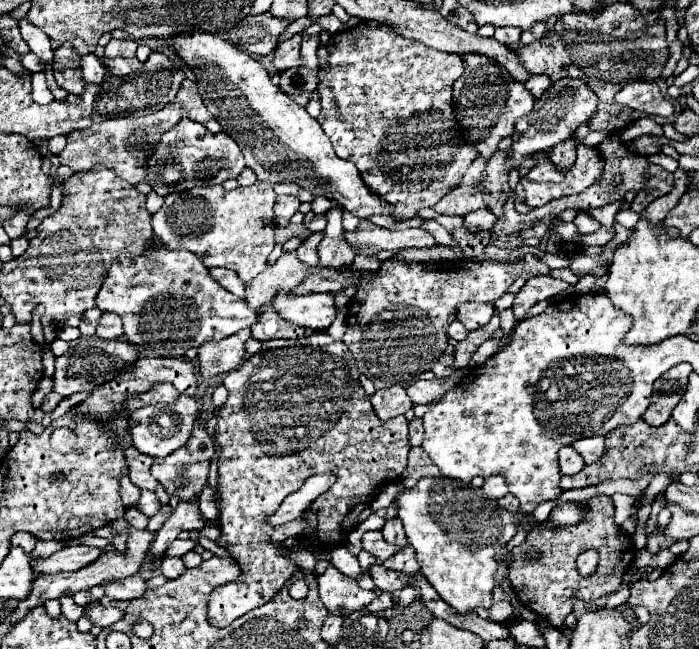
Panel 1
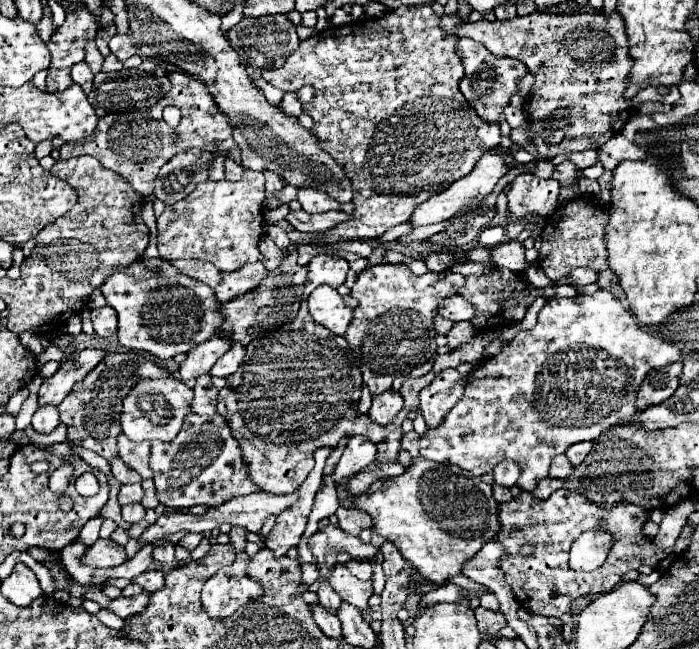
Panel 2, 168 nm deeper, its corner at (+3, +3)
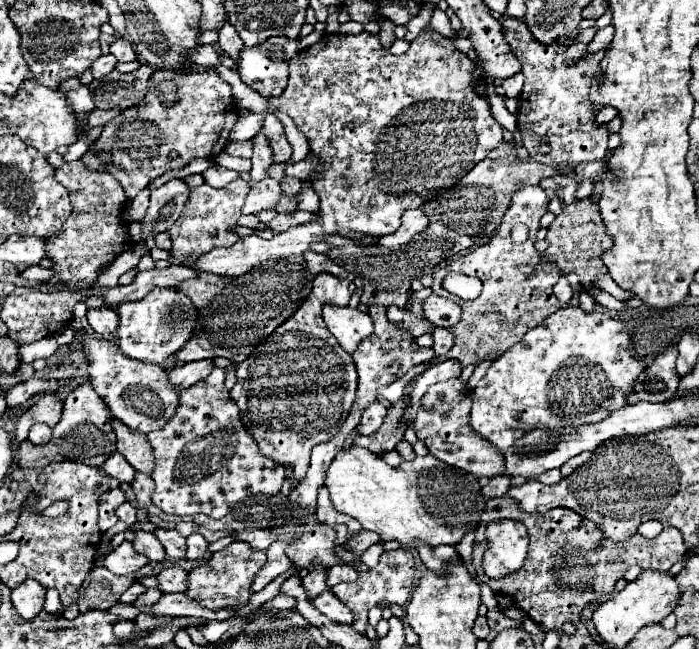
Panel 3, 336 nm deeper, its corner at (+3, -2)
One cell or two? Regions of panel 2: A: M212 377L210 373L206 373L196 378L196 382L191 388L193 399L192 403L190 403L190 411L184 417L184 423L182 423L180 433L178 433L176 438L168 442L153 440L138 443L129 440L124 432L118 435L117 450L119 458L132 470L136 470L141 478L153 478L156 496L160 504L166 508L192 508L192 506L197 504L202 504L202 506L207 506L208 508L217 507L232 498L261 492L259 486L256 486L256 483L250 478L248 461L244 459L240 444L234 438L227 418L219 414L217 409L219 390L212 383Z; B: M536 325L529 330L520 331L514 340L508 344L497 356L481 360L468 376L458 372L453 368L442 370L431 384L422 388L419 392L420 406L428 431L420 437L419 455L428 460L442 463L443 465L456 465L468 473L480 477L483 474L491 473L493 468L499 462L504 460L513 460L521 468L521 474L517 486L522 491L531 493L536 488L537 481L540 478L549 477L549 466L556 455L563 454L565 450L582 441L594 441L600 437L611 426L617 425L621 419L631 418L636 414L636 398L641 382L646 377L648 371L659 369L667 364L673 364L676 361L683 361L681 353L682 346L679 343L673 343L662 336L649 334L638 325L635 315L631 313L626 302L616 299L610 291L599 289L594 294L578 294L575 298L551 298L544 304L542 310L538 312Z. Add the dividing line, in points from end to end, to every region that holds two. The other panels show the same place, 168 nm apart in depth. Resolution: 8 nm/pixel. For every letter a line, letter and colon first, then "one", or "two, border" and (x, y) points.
A: two, border (151, 441), (148, 462), (153, 477)
B: two, border (468, 376), (461, 398), (439, 425), (429, 429)

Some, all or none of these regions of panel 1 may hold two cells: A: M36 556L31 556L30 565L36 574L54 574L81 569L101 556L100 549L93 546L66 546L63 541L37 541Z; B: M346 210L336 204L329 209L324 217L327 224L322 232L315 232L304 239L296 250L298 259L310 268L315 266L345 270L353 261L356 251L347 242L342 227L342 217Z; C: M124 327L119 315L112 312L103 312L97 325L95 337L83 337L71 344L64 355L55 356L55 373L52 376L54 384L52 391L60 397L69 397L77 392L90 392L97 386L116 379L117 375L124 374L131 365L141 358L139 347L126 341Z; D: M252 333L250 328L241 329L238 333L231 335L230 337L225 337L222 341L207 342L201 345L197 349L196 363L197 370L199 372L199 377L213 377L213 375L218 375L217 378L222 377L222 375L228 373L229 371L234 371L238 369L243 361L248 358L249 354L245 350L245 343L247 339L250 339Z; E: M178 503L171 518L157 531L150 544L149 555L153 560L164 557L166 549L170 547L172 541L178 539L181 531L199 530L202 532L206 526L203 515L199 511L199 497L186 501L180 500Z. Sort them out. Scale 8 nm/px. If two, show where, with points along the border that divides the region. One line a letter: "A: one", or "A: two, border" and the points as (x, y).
A: two, border (65, 546), (55, 550), (49, 556), (36, 556)
B: two, border (323, 232), (323, 238), (317, 247), (319, 265)
C: two, border (95, 337), (107, 340), (122, 337)
D: one
E: one

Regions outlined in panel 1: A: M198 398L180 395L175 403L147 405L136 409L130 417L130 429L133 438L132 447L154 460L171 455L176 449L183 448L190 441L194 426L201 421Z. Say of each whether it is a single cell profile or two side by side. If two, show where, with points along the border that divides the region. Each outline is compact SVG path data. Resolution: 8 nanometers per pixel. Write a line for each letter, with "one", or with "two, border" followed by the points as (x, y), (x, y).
A: one

